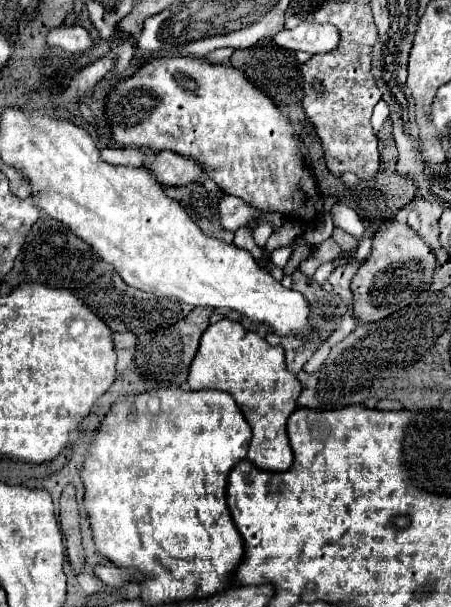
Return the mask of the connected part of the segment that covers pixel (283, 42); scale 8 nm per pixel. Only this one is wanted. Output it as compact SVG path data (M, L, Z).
M305 21L295 29L279 31L273 41L283 49L301 49L307 53L325 53L337 47L339 33L333 25Z

